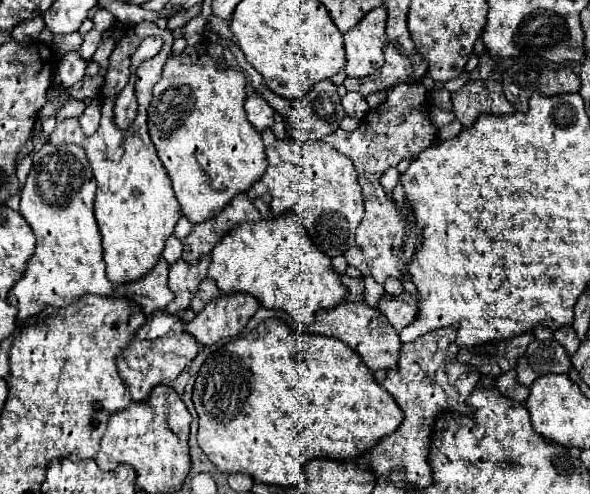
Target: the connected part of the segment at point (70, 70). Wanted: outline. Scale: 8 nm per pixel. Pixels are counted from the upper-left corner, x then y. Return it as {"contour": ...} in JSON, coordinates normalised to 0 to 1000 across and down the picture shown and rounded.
{"contour":[[[124,99],[103,111],[103,123],[97,132],[97,156],[103,160],[107,176],[120,176],[127,164],[134,164],[144,152],[144,140],[147,123],[137,115],[134,99]]]}

